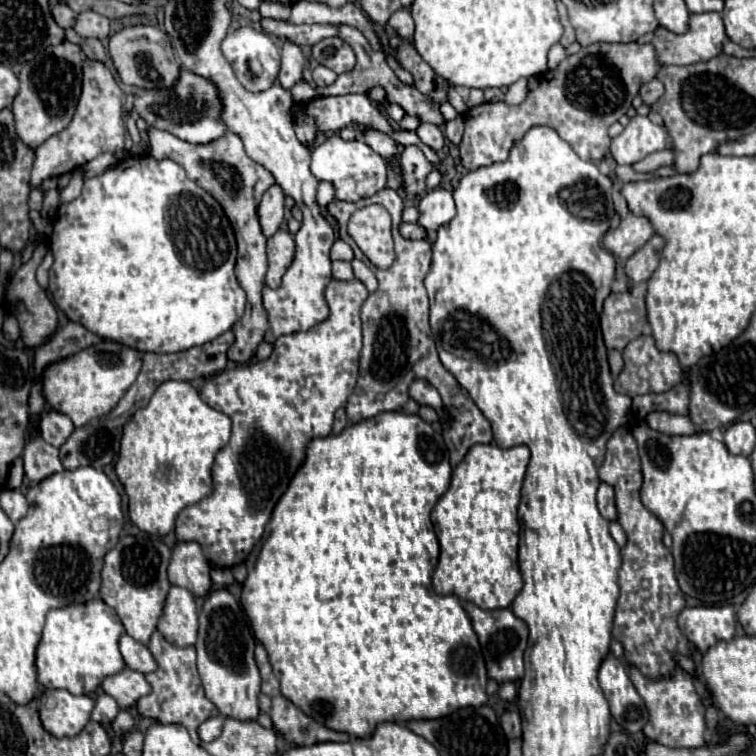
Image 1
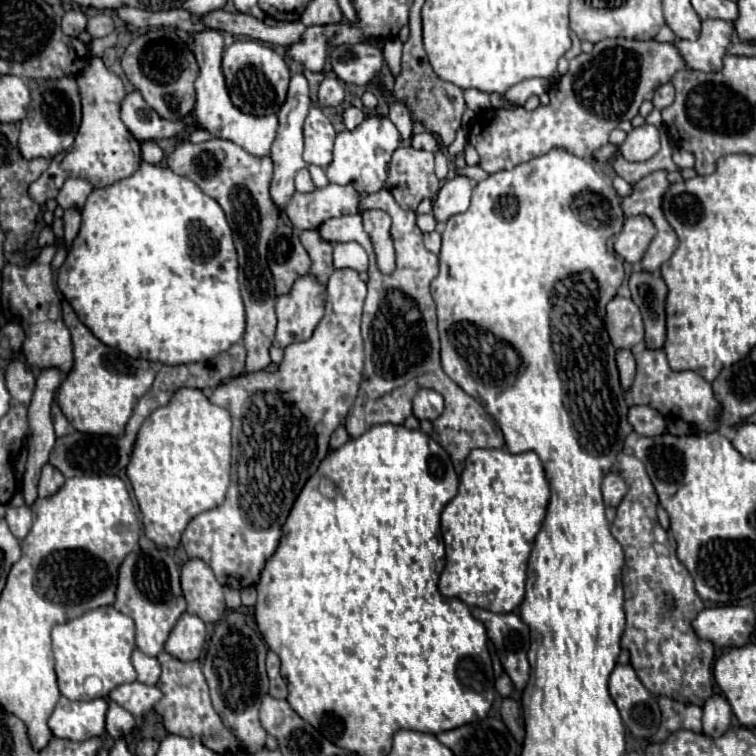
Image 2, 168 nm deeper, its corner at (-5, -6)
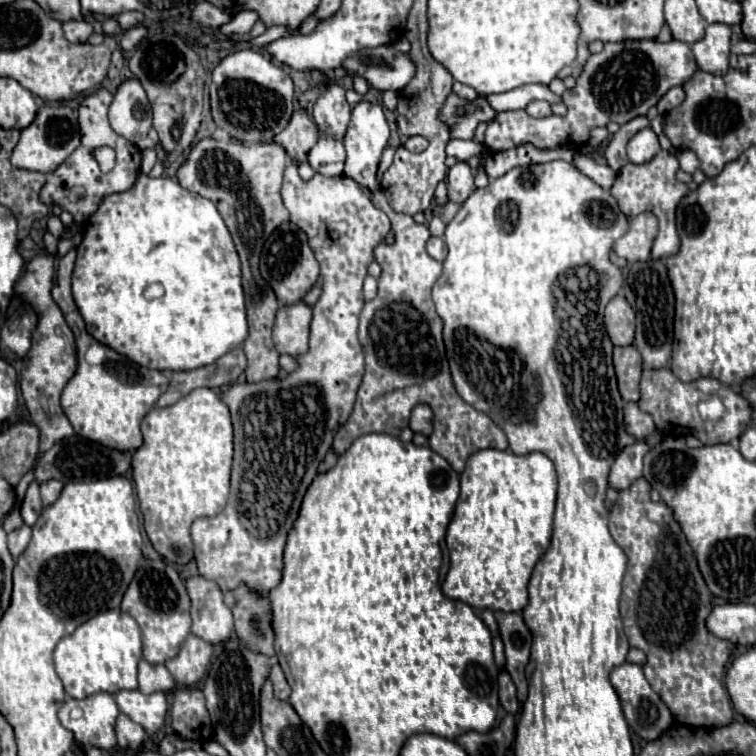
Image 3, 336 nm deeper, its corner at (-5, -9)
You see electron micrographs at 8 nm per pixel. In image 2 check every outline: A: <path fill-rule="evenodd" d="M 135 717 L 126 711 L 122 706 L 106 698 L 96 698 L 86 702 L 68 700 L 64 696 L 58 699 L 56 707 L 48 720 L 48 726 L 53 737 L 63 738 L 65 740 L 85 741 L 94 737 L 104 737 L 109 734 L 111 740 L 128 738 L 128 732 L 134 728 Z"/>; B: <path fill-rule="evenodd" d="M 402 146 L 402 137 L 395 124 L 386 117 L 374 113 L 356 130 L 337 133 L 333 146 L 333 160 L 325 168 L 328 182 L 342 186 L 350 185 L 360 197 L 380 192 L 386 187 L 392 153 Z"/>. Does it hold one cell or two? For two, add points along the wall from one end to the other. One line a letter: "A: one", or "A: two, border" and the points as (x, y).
A: two, border (108, 700), (104, 716), (104, 732), (106, 735)
B: one

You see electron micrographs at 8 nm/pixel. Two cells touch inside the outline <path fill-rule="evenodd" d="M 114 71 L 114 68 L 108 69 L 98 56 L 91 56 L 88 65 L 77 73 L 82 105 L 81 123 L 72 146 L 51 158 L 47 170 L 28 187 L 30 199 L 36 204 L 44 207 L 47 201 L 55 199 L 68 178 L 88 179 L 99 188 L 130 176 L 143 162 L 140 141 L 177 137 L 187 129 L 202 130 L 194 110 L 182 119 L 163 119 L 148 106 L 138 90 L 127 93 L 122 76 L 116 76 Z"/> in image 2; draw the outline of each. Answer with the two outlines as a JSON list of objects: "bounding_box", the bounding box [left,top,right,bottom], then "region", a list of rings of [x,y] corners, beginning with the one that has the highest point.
[{"bounding_box":[28,56,143,207],"region":[[[91,56],[88,65],[80,73],[77,73],[76,81],[78,83],[82,105],[81,123],[72,146],[51,158],[47,170],[38,177],[38,180],[28,187],[30,199],[34,200],[36,204],[44,207],[47,201],[55,199],[60,188],[64,185],[64,181],[68,178],[88,179],[96,185],[96,188],[104,187],[130,176],[139,168],[141,162],[143,162],[140,156],[140,141],[134,138],[134,135],[122,123],[120,105],[122,105],[122,101],[126,98],[127,91],[124,89],[125,86],[122,76],[120,74],[116,76],[114,71],[114,68],[108,69],[98,56]]]},{"bounding_box":[120,89,202,141],"region":[[[136,89],[127,93],[122,105],[120,105],[120,114],[122,123],[139,141],[158,141],[164,138],[177,137],[187,129],[202,130],[194,110],[183,116],[182,119],[163,119],[158,112],[148,106],[142,94]]]}]

